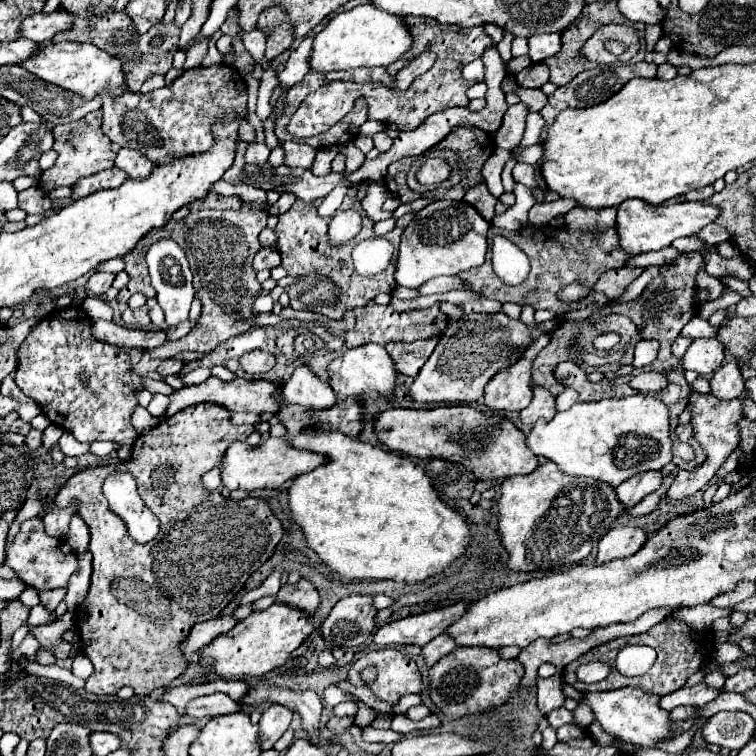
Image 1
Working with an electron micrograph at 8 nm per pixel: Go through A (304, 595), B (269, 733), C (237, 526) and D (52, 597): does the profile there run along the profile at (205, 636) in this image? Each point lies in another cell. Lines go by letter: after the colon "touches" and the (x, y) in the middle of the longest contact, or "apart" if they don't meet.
A: apart
B: apart
C: touches (190, 630)
D: apart

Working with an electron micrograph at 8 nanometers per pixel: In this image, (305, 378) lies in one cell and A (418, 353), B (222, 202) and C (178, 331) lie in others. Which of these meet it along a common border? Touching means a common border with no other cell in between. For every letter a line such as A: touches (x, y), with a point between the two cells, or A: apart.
A: apart
B: apart
C: apart

